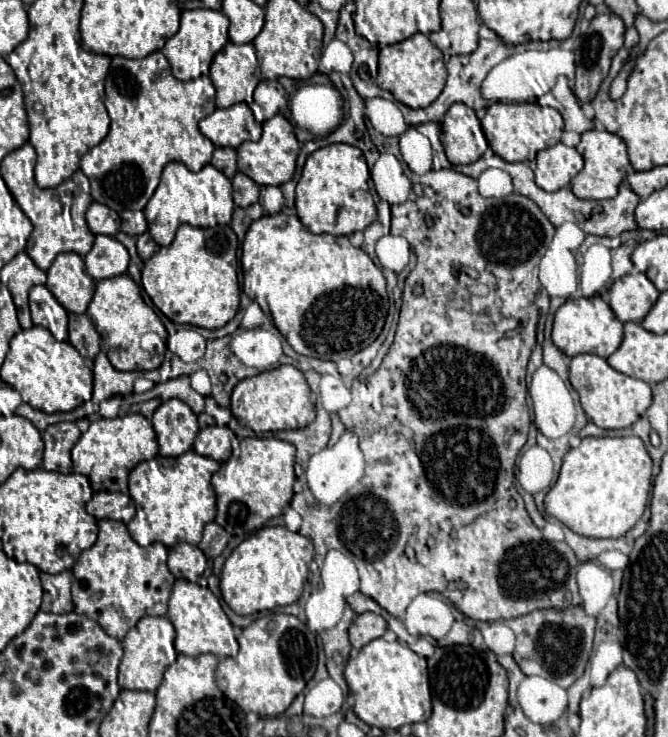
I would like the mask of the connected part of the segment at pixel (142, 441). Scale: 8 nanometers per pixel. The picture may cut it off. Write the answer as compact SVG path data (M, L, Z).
M128 413L114 419L98 419L72 449L74 471L90 479L92 491L122 491L128 493L128 475L140 463L158 455L158 441L152 423L140 413Z

